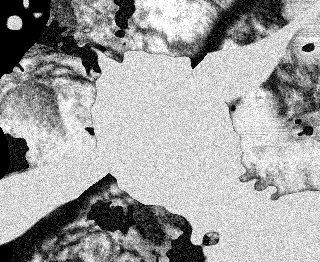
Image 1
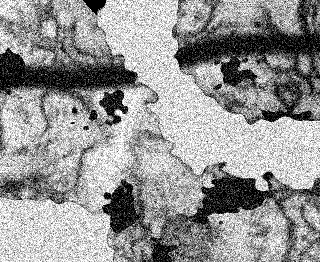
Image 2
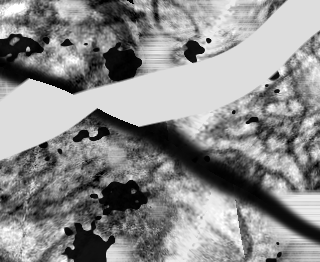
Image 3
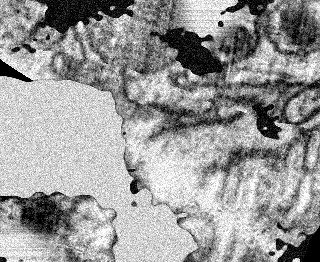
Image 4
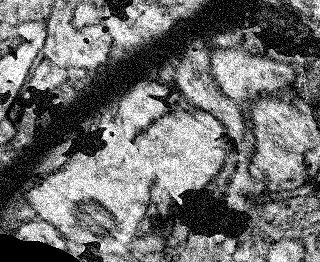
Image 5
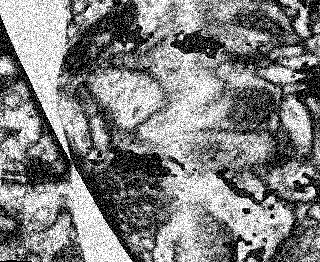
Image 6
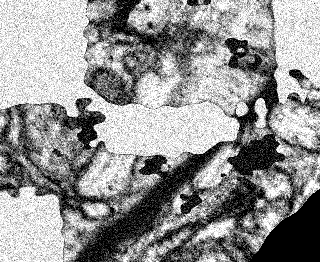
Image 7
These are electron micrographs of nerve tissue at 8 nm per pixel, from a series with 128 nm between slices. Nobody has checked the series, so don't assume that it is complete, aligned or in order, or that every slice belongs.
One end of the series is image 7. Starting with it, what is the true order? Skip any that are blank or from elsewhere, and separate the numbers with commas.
7, 4, 5, 1, 2, 3, 6

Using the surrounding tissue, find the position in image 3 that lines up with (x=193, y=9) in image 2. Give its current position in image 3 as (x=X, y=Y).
(x=183, y=19)

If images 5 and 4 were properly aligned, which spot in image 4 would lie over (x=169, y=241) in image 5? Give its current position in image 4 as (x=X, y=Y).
(x=284, y=214)

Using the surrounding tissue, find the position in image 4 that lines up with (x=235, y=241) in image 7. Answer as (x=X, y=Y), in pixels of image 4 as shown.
(x=6, y=18)

